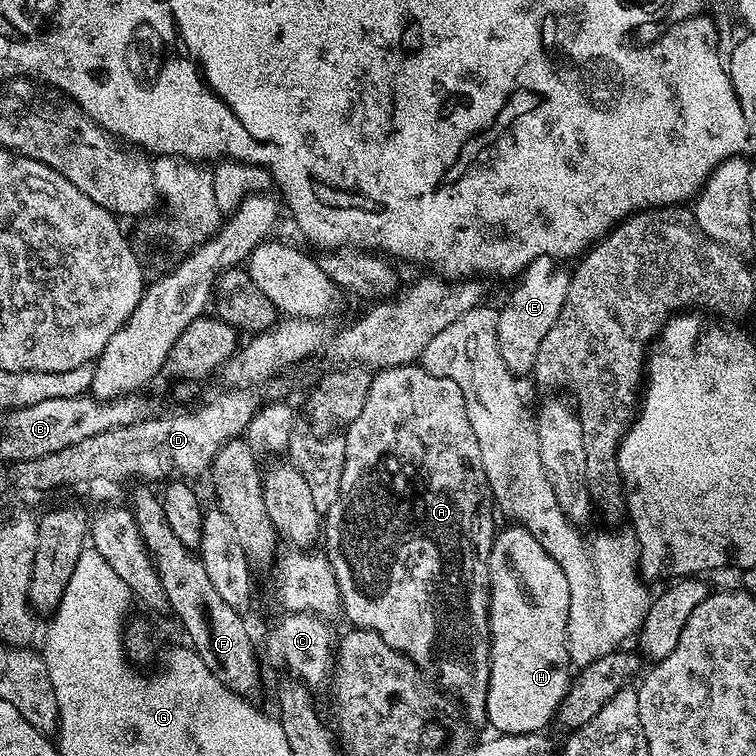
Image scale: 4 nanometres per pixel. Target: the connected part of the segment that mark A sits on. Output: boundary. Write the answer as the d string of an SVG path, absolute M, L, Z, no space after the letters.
M419 363L381 368L372 377L370 394L366 394L362 414L358 414L358 418L346 426L342 437L345 442L345 468L342 470L337 501L326 513L322 524L322 544L328 547L326 555L338 582L340 608L348 615L347 623L370 629L378 634L378 638L382 638L382 642L386 642L386 646L394 646L394 650L410 657L421 676L453 701L461 700L465 704L463 715L473 725L484 724L488 719L487 692L491 678L492 650L492 637L488 634L488 559L492 542L496 539L498 523L492 517L494 497L488 485L486 470L482 466L482 450L478 450L478 438L474 438L474 426L470 426L470 418L466 418L466 398L462 398L458 382Z

